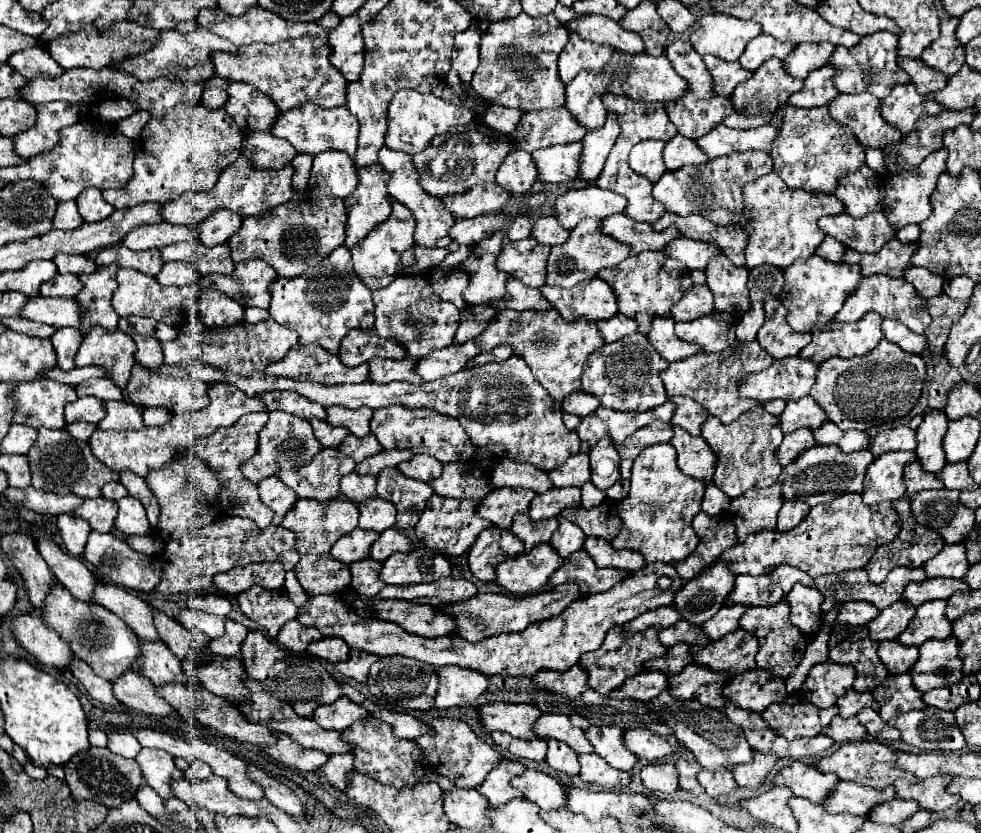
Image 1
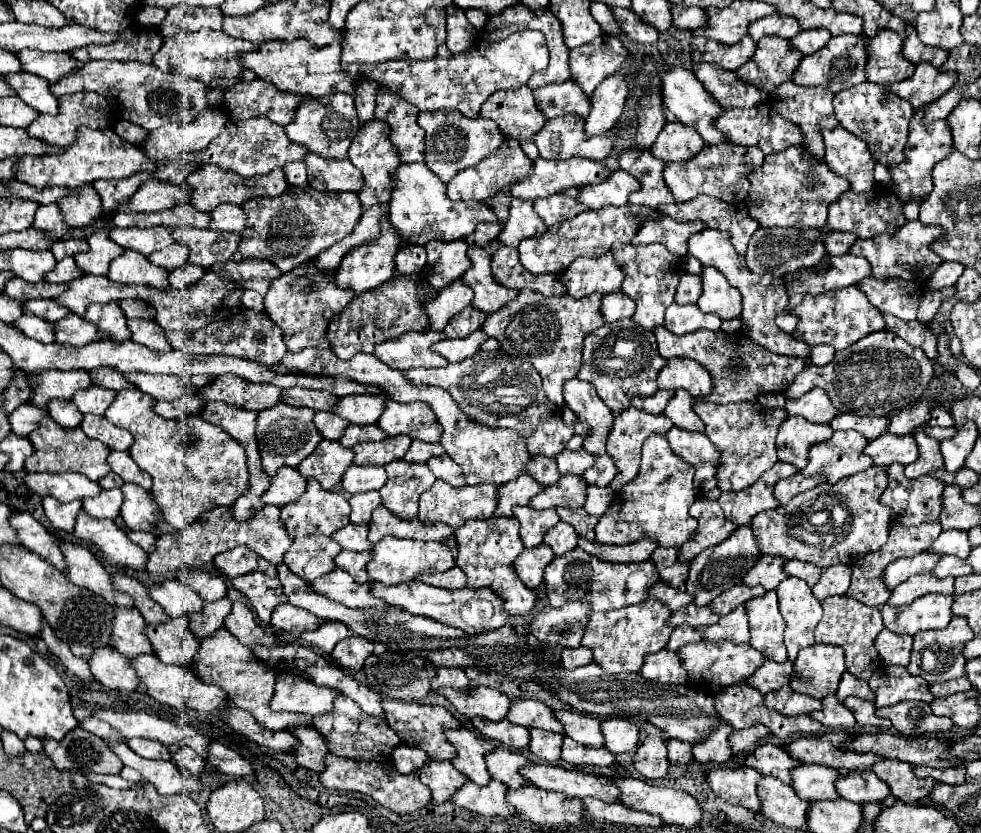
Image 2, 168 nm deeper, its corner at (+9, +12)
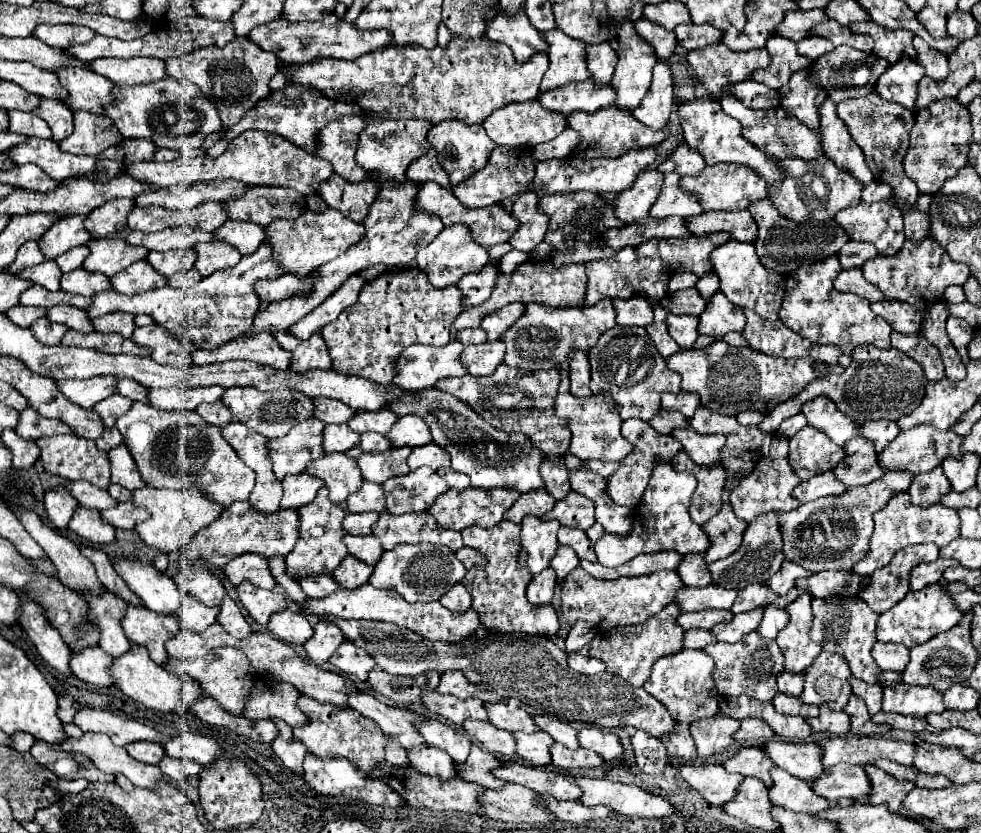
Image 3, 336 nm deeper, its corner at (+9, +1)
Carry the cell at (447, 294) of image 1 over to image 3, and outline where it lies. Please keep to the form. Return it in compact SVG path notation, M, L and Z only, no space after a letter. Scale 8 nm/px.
M452 225L442 229L440 239L446 239L448 235L464 235L464 243L458 241L434 241L432 245L426 245L424 249L420 249L416 255L415 262L417 267L426 272L428 280L436 289L444 289L452 283L458 283L460 277L468 275L468 273L476 273L480 271L486 263L488 263L488 253L484 247L476 245L474 241L470 241L470 233L464 225Z

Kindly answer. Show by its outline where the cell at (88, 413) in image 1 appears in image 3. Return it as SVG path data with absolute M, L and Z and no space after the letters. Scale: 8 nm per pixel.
M112 395L104 401L100 401L92 411L100 415L100 419L104 421L104 427L114 427L116 419L120 415L124 415L128 409L130 409L132 401L128 397L122 397L122 395Z

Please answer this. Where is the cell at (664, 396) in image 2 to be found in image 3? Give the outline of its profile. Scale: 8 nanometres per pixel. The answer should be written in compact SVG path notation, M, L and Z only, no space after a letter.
M660 407L660 413L656 413L656 417L652 417L650 425L652 425L658 433L670 435L674 429L686 427L688 421L686 421L686 417L684 417L682 413L676 413L676 411L670 411L670 409Z

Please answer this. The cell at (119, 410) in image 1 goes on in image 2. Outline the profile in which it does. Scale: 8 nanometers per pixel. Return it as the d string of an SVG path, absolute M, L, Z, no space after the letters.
M128 388L128 390L120 390L116 394L116 400L110 404L110 408L106 410L106 420L112 422L118 428L126 428L132 436L134 436L134 444L130 456L134 458L134 462L146 470L152 480L152 496L158 502L158 506L162 508L164 518L176 526L178 530L188 528L202 512L212 510L216 506L232 506L246 490L248 490L248 468L246 468L246 452L244 448L230 438L228 432L224 432L220 426L212 426L208 422L204 422L204 418L200 414L188 414L176 420L166 420L162 416L158 416L154 412L154 398L140 392L138 388Z

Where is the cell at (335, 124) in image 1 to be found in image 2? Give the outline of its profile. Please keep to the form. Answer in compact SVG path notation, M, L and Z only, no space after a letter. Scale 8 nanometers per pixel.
M328 94L320 100L304 100L304 106L296 110L296 122L292 122L292 126L286 126L286 134L288 138L292 138L292 142L308 146L308 150L322 158L344 160L348 158L348 148L358 128L360 124L354 98L350 94Z

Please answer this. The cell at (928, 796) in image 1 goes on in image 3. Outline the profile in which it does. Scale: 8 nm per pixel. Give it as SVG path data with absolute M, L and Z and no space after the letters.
M866 765L864 771L868 773L870 783L872 783L870 803L872 805L884 803L892 813L898 813L902 809L904 797L910 793L910 789L914 789L914 785L910 781L898 781L898 779L894 779L892 775L884 773L876 765Z

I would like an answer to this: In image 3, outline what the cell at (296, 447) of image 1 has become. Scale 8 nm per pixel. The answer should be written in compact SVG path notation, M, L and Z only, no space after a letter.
M310 417L308 421L296 423L284 437L268 441L268 459L278 479L302 473L308 461L324 457L322 429L324 423Z

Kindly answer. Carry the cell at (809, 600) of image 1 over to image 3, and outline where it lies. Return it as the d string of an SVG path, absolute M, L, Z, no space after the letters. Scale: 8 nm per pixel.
M802 593L790 605L786 605L786 613L790 615L788 625L778 633L776 643L784 655L784 669L790 673L802 673L812 665L814 657L822 651L820 645L810 641L808 633L812 627L812 597Z

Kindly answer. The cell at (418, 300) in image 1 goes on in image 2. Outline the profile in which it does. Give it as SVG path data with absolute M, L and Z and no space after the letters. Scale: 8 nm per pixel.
M462 278L450 282L438 296L428 298L428 302L424 304L430 322L432 322L432 330L442 332L444 326L448 324L448 320L462 310L464 306L468 306L472 302L472 290L470 286L466 286L462 282Z

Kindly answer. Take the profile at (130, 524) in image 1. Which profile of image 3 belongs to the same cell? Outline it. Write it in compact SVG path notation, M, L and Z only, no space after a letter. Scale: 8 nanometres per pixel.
M142 487L138 491L132 493L132 503L136 507L142 507L150 513L150 519L136 523L136 533L140 535L140 539L162 551L162 553L172 553L178 551L182 547L188 545L188 541L206 525L210 525L222 511L222 507L208 499L204 493L196 491L196 489L182 489L182 491L158 491L152 487Z

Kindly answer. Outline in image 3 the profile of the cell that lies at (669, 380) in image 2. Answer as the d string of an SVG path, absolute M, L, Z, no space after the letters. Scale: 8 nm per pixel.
M680 391L680 393L662 393L662 405L666 409L678 409L678 411L682 411L690 419L700 403L698 403L696 393Z

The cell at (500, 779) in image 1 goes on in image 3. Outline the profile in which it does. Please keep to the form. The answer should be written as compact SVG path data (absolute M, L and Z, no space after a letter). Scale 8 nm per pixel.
M428 719L428 721L420 723L418 731L428 741L428 745L446 751L452 757L456 767L460 767L466 761L470 747L472 747L472 741L462 731L456 731L454 727L444 725L436 719Z

